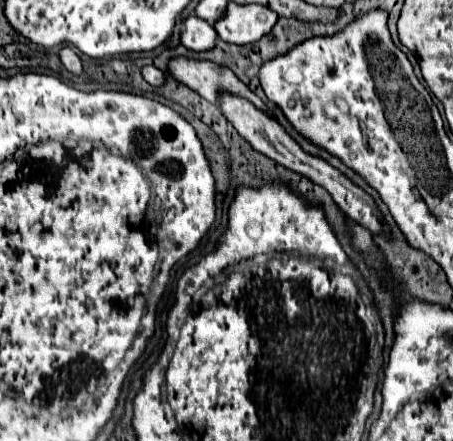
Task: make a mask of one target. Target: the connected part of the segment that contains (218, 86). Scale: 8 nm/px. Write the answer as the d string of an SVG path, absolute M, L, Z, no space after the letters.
M173 57L169 59L169 75L179 83L187 85L189 89L193 89L195 93L199 93L209 103L217 103L217 93L225 89L249 99L255 107L267 113L265 103L255 93L251 93L247 85L241 83L235 77L235 73L231 73L231 69L223 65L211 61L197 61L189 57Z

